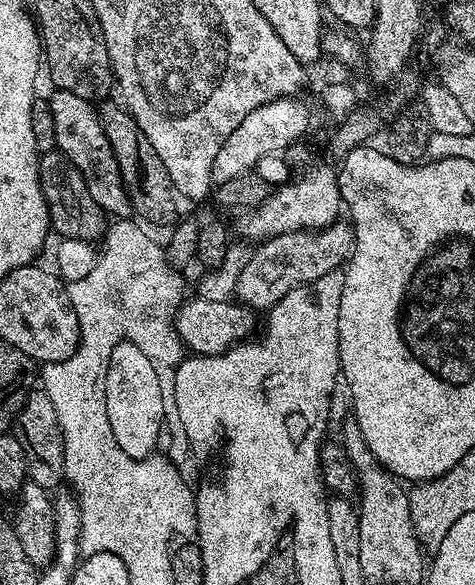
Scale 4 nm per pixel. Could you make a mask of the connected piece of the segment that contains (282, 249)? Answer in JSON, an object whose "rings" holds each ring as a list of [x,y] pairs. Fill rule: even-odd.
{"rings":[[[308,229],[289,231],[261,242],[259,247],[246,260],[237,279],[236,299],[251,309],[269,309],[277,305],[292,289],[312,285],[318,280],[310,277],[310,261],[306,251],[302,251],[304,237],[308,237]]]}

